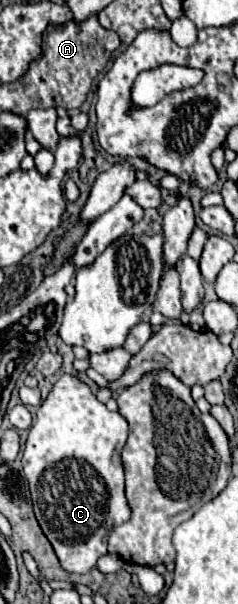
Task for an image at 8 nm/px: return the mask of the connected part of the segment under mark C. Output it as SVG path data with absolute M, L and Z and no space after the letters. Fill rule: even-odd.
M62 374L58 378L58 382L50 390L48 398L40 404L40 408L36 412L36 422L30 426L30 434L28 434L28 440L26 440L26 448L24 448L24 456L22 456L22 466L24 466L24 474L28 478L28 486L30 486L32 502L34 502L36 520L38 520L42 532L46 534L46 538L50 540L50 544L52 544L52 548L54 548L54 552L56 552L62 568L68 570L68 572L84 574L84 572L92 570L96 566L98 558L104 556L104 554L108 554L106 536L110 534L110 530L114 528L114 524L124 524L130 518L130 504L126 502L126 494L124 494L124 468L122 468L122 462L120 462L120 452L122 452L122 446L126 444L126 438L128 438L128 422L126 422L126 418L120 412L110 412L102 402L96 400L96 396L90 392L90 388L84 382L80 382L78 378L74 378L70 374Z

